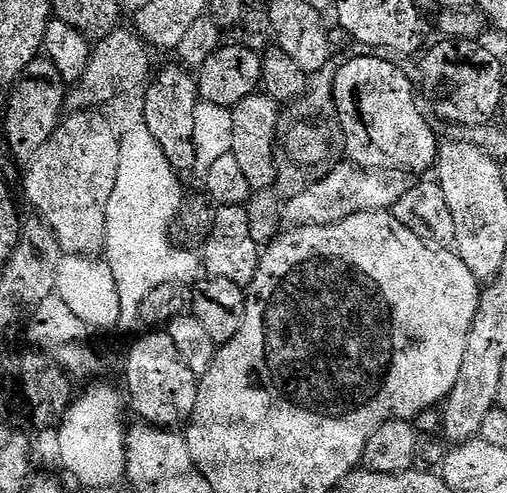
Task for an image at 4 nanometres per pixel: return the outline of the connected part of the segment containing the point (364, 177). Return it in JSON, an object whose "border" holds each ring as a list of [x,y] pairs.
{"border":[[[339,166],[288,203],[287,214],[297,214],[297,228],[333,228],[356,213],[396,207],[410,185],[410,175],[400,170],[379,172],[360,166]]]}

